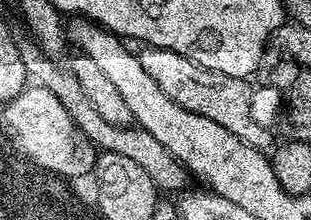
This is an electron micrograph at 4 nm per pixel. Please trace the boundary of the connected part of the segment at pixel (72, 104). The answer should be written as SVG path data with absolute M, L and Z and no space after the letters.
M23 35L23 38L18 38L17 44L19 58L31 82L45 87L45 91L53 91L53 95L57 95L57 99L61 99L62 107L74 121L80 134L86 137L95 146L96 150L117 152L119 155L125 155L128 159L133 159L138 166L149 174L156 186L164 192L167 190L179 193L188 188L187 183L191 181L189 172L175 157L169 155L165 147L162 147L161 143L153 138L153 135L149 135L148 132L138 127L114 125L109 123L109 119L97 115L97 111L93 111L93 103L89 103L89 99L85 99L85 91L81 91L81 83L77 83L75 76L64 66L62 69L61 66L57 65L59 63L57 63L56 58L43 54L41 47L30 36Z

